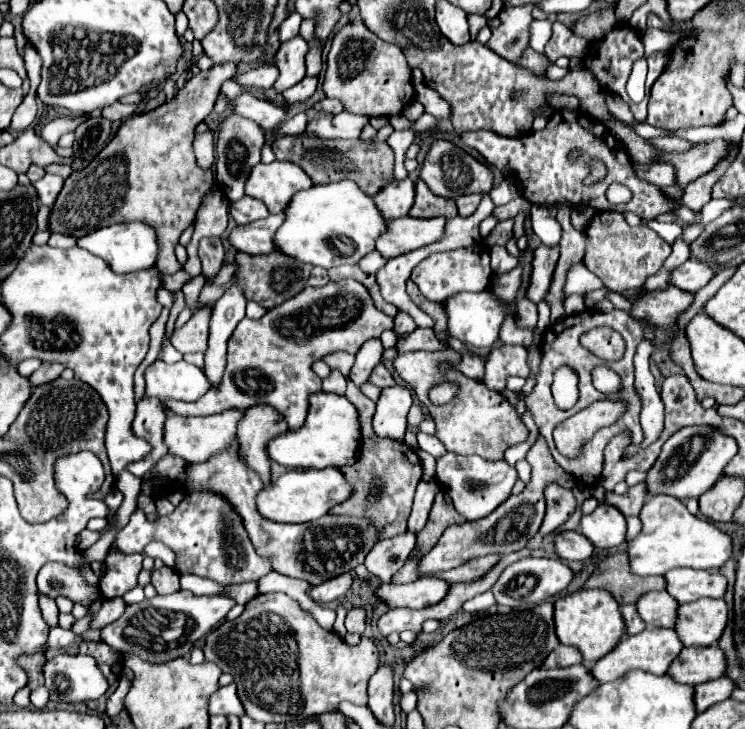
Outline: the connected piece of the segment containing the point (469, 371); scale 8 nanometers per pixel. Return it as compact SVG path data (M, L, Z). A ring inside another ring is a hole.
M462 356L464 358L464 362L458 366L466 376L472 376L474 380L482 380L482 376L484 376L484 364L482 364L482 360L478 358L478 356Z

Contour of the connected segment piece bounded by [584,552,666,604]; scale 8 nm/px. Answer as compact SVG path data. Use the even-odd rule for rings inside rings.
M618 552L600 562L598 570L590 576L584 588L608 590L618 604L634 604L638 598L652 590L664 590L664 576L634 576L626 552Z

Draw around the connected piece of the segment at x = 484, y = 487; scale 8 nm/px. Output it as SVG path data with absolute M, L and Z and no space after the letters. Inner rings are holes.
M448 452L436 462L436 478L464 518L484 518L494 512L498 504L508 500L518 474L506 460L482 460L480 456L460 456Z

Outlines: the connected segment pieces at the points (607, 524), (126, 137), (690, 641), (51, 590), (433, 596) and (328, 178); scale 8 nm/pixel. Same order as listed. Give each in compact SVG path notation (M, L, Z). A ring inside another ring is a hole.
M600 504L592 514L582 516L580 532L596 548L614 548L626 540L626 518L612 504Z
M236 64L210 68L206 74L192 76L174 100L158 106L150 114L132 116L102 148L102 152L82 170L72 172L48 216L48 232L60 232L82 238L98 228L140 220L150 224L158 234L160 254L156 268L162 274L174 274L182 266L174 256L180 234L194 220L204 192L214 184L212 172L196 164L192 150L194 126L200 124L214 108L220 88L236 72Z
M702 598L678 608L676 632L684 646L712 646L728 624L728 606L724 600Z
M50 562L46 564L36 578L38 590L50 598L56 596L66 596L74 602L80 602L90 610L92 602L96 600L96 588L90 586L86 580L82 580L82 572L78 568L64 566L60 562Z
M422 578L410 584L382 584L376 590L376 596L388 604L390 608L428 608L444 600L446 592L450 590L450 582L442 578Z
M280 136L274 140L272 150L276 160L298 164L314 184L328 184L340 180L354 180L362 192L376 196L386 184L394 180L394 152L386 142L366 144L362 140L318 140L316 136Z

